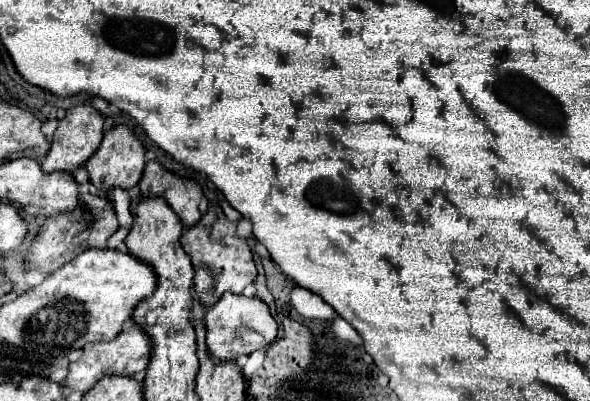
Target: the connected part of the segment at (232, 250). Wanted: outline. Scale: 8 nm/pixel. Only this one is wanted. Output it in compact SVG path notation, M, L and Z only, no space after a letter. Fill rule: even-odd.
M209 204L207 214L203 214L203 218L181 238L181 246L191 256L195 266L195 292L203 308L213 306L225 292L241 294L257 276L253 254L235 230L237 224L229 222L217 204Z

